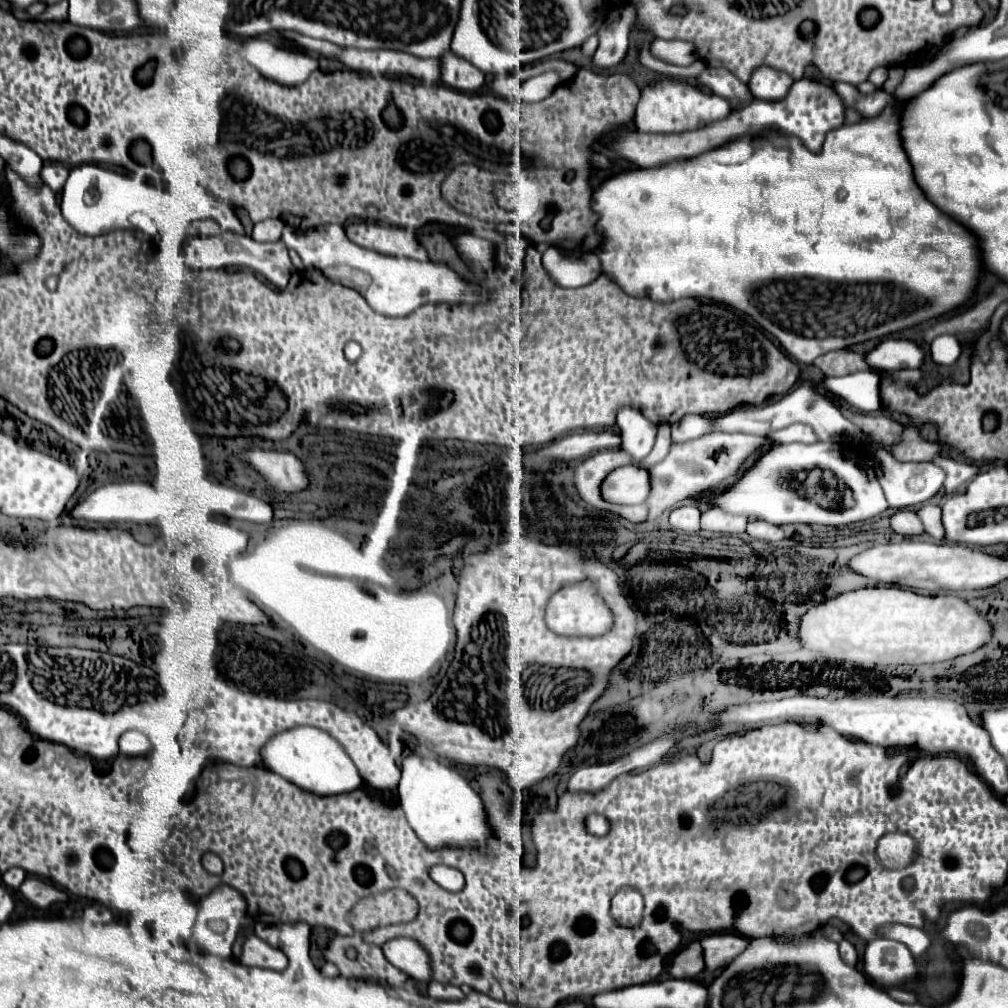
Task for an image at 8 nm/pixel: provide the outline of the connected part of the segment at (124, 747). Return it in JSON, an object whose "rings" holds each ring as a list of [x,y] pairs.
{"rings":[[[127,731],[119,739],[119,753],[125,757],[139,757],[151,749],[149,739],[139,731]]]}

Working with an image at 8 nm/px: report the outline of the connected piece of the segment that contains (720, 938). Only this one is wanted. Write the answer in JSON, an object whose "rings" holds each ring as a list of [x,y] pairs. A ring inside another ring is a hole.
{"rings":[[[719,933],[719,935],[709,935],[701,941],[703,947],[703,957],[705,957],[705,967],[707,969],[717,969],[729,961],[733,961],[739,953],[745,951],[749,945],[749,939],[741,935],[729,935],[729,933]]]}

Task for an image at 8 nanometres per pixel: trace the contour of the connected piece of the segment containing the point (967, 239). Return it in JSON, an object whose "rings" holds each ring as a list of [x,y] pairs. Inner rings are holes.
{"rings":[[[887,107],[877,117],[867,117],[851,125],[843,125],[827,133],[823,149],[819,155],[807,151],[807,147],[797,137],[785,137],[785,141],[793,141],[791,149],[779,149],[767,137],[741,137],[735,143],[727,143],[719,149],[707,151],[695,159],[673,161],[667,165],[637,169],[629,173],[615,175],[601,185],[593,195],[593,209],[599,215],[597,229],[603,231],[603,252],[599,259],[603,265],[603,273],[615,279],[625,293],[633,297],[649,297],[653,301],[673,301],[681,297],[703,297],[717,303],[725,303],[733,309],[739,309],[751,315],[765,331],[769,331],[787,355],[791,355],[799,363],[813,363],[821,353],[829,353],[835,349],[847,349],[851,345],[863,343],[867,339],[879,339],[933,317],[941,317],[963,303],[967,303],[979,283],[983,273],[981,251],[975,235],[967,231],[961,223],[947,217],[921,193],[923,189],[917,185],[913,177],[911,163],[903,149],[903,141],[899,135],[899,107]]]}

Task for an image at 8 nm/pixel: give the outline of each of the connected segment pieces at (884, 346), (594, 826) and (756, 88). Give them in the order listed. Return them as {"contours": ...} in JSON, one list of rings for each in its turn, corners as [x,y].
{"contours":[[[[891,337],[881,341],[873,351],[865,355],[869,367],[883,369],[883,371],[919,369],[923,359],[925,359],[925,351],[915,341],[891,339]]],[[[591,813],[591,815],[587,815],[587,819],[585,819],[585,829],[587,829],[587,833],[599,835],[599,837],[607,835],[607,831],[609,831],[607,817],[605,817],[605,815],[599,815],[599,813]]],[[[761,65],[751,73],[747,87],[755,99],[775,101],[775,99],[783,99],[787,95],[791,83],[793,83],[793,79],[787,73]]]]}

